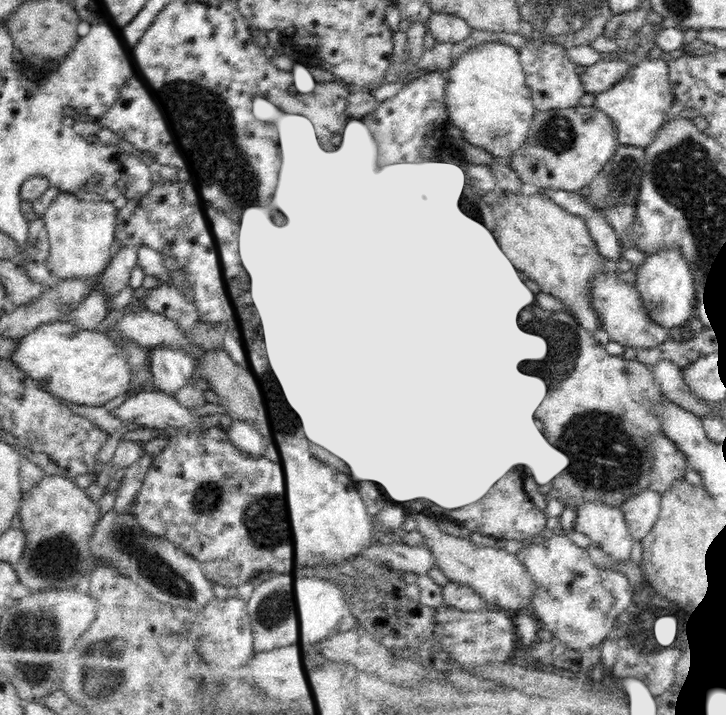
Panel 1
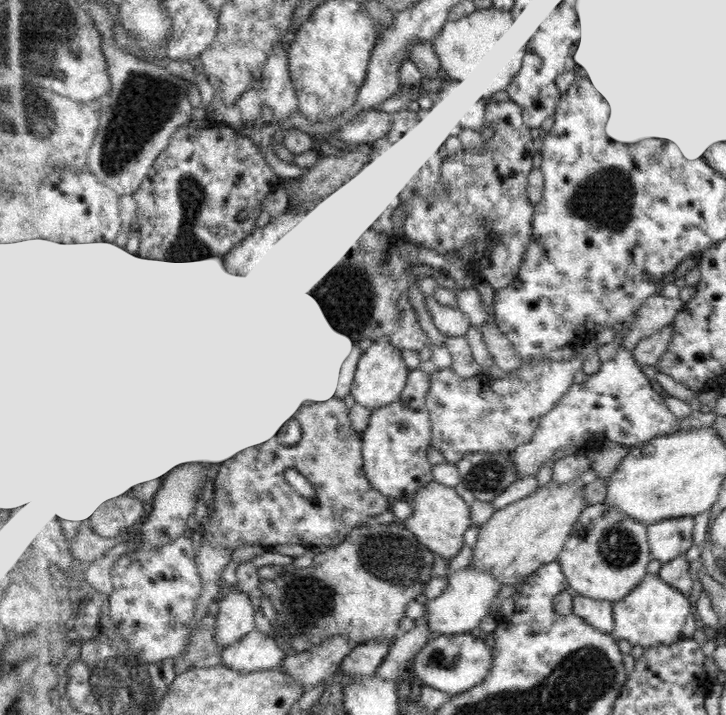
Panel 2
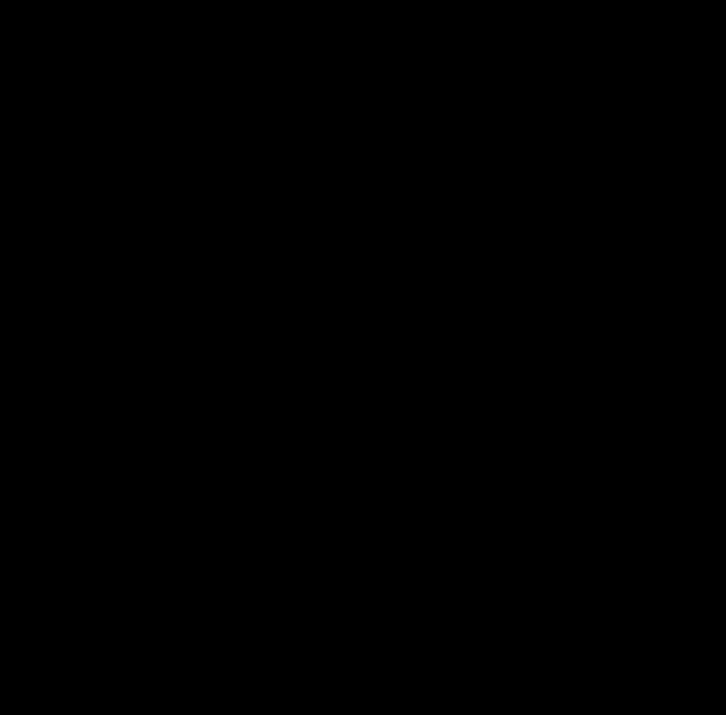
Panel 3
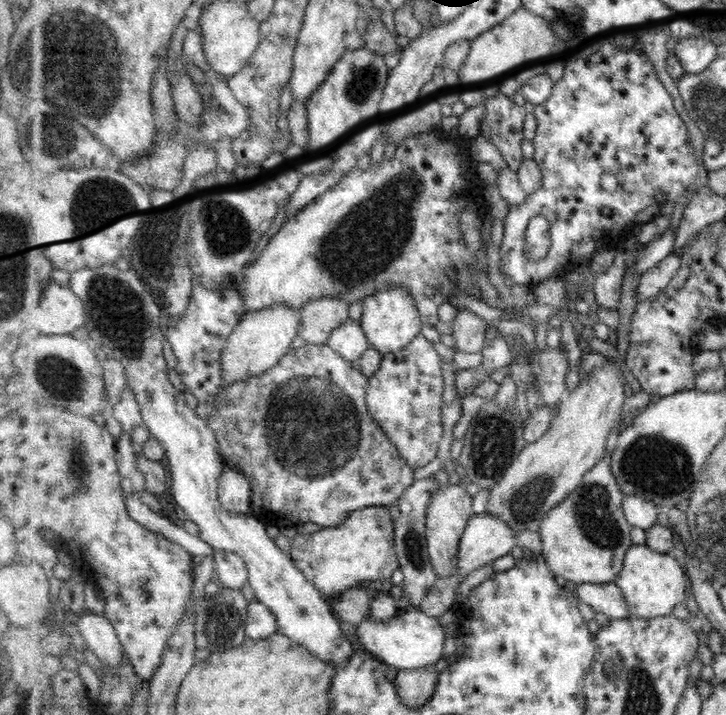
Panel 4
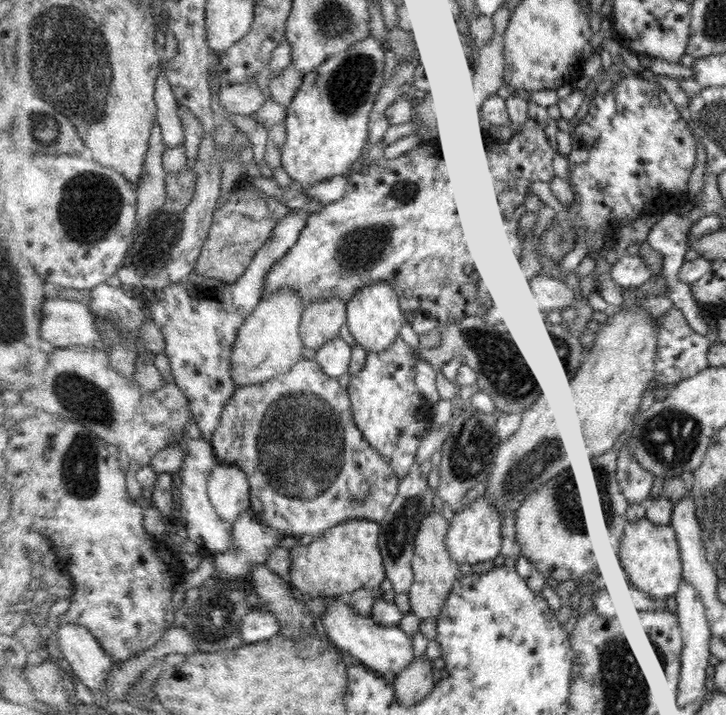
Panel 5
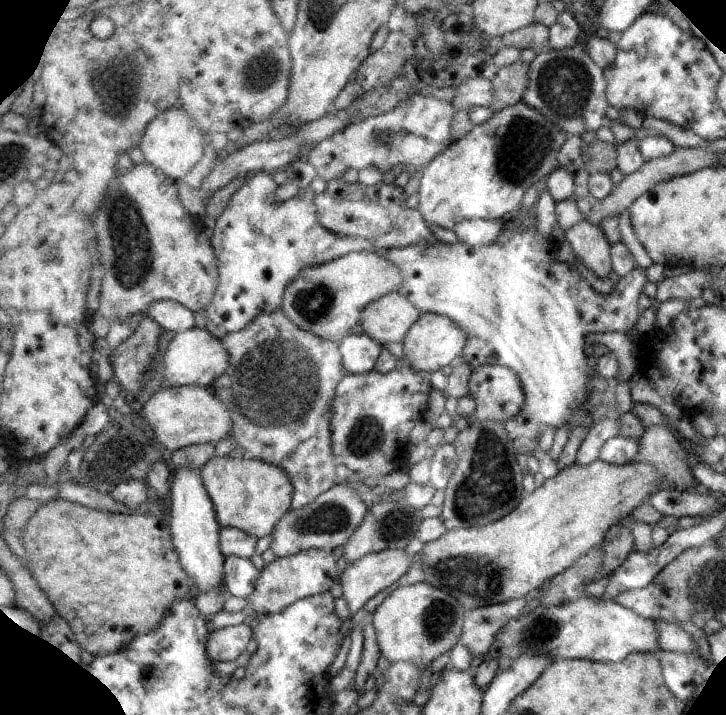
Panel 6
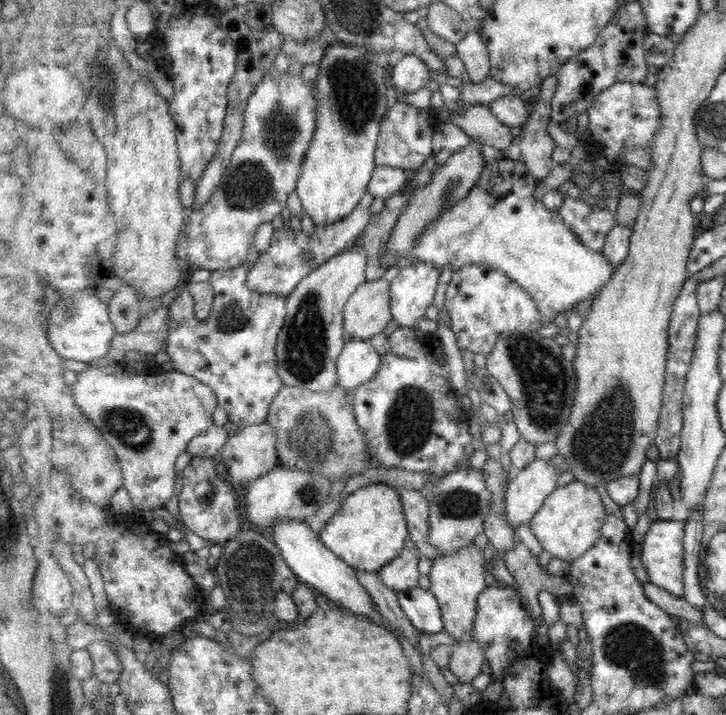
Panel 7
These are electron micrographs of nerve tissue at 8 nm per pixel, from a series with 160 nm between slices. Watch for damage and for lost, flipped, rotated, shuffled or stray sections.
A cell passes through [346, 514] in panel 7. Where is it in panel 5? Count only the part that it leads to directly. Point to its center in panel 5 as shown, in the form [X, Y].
[350, 557]

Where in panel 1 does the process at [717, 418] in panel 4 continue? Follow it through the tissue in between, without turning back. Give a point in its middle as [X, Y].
[486, 90]

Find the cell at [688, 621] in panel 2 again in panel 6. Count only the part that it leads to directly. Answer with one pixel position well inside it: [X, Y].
[455, 707]

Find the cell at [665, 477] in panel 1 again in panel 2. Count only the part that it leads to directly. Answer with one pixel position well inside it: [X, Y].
[310, 669]

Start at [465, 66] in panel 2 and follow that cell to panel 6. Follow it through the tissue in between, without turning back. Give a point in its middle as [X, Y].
[716, 217]

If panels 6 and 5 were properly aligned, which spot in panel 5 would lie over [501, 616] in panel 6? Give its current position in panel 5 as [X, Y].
[639, 443]

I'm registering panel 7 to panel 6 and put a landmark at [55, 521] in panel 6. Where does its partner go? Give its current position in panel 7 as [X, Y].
[244, 672]

